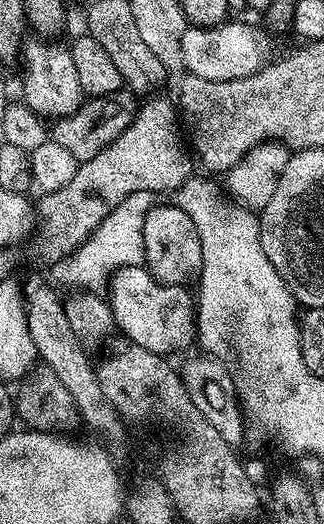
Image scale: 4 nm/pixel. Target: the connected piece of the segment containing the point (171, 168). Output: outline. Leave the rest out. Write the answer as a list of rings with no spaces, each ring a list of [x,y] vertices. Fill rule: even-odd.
[[[148,98],[148,103],[136,110],[133,121],[117,141],[105,145],[97,153],[97,157],[85,159],[80,162],[77,173],[73,173],[73,181],[65,185],[65,189],[46,192],[43,199],[37,203],[37,233],[39,236],[31,243],[31,255],[35,259],[40,259],[43,263],[55,263],[58,259],[66,260],[72,256],[76,250],[96,229],[129,197],[138,191],[149,191],[158,193],[158,191],[168,191],[174,193],[192,178],[191,163],[193,164],[193,155],[185,142],[184,132],[181,130],[181,119],[177,114],[177,107],[174,102],[167,99]]]

